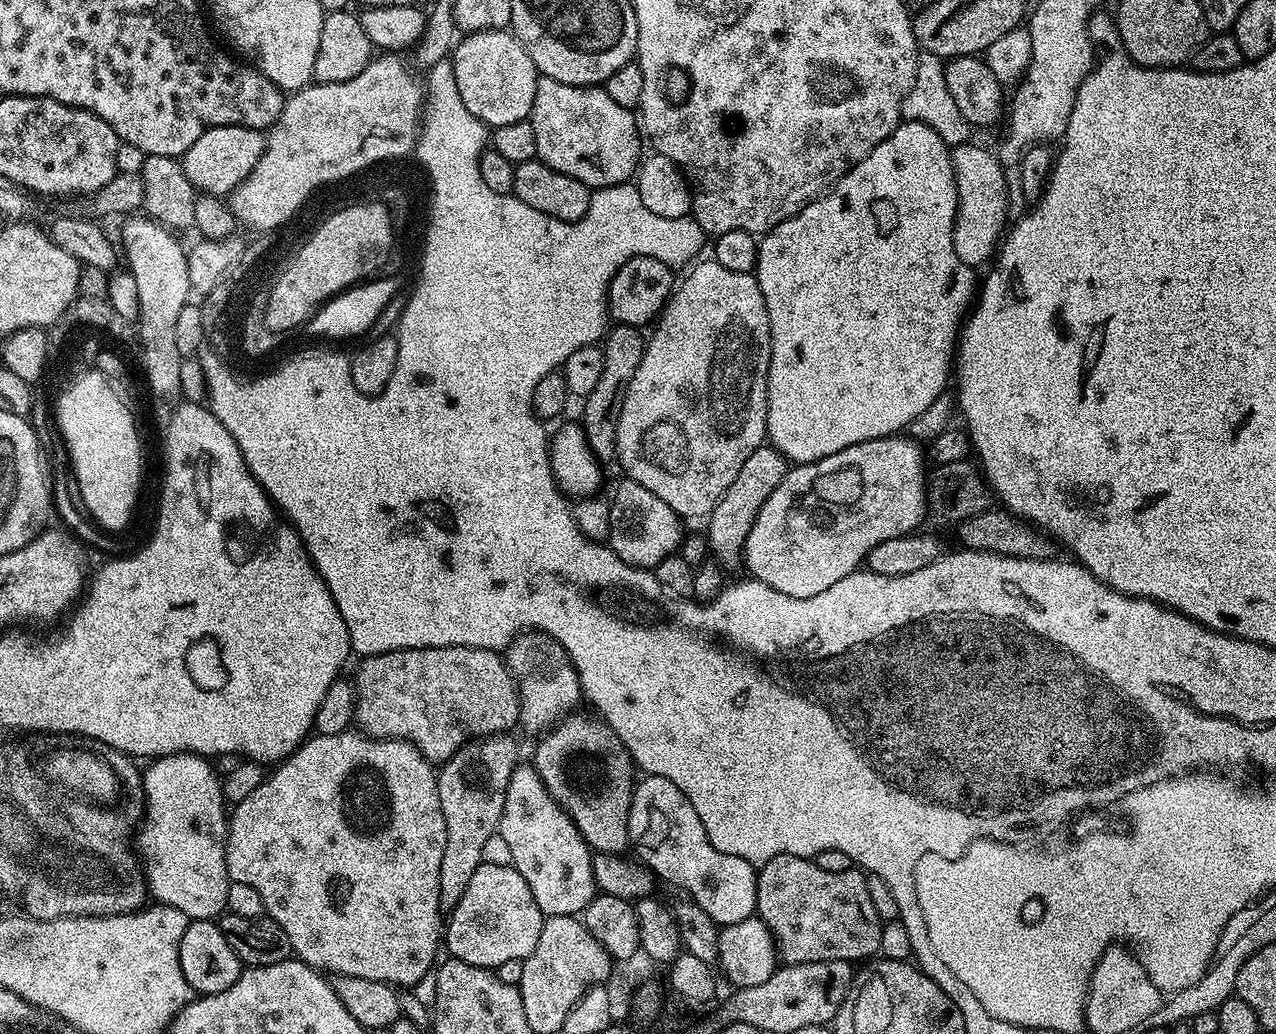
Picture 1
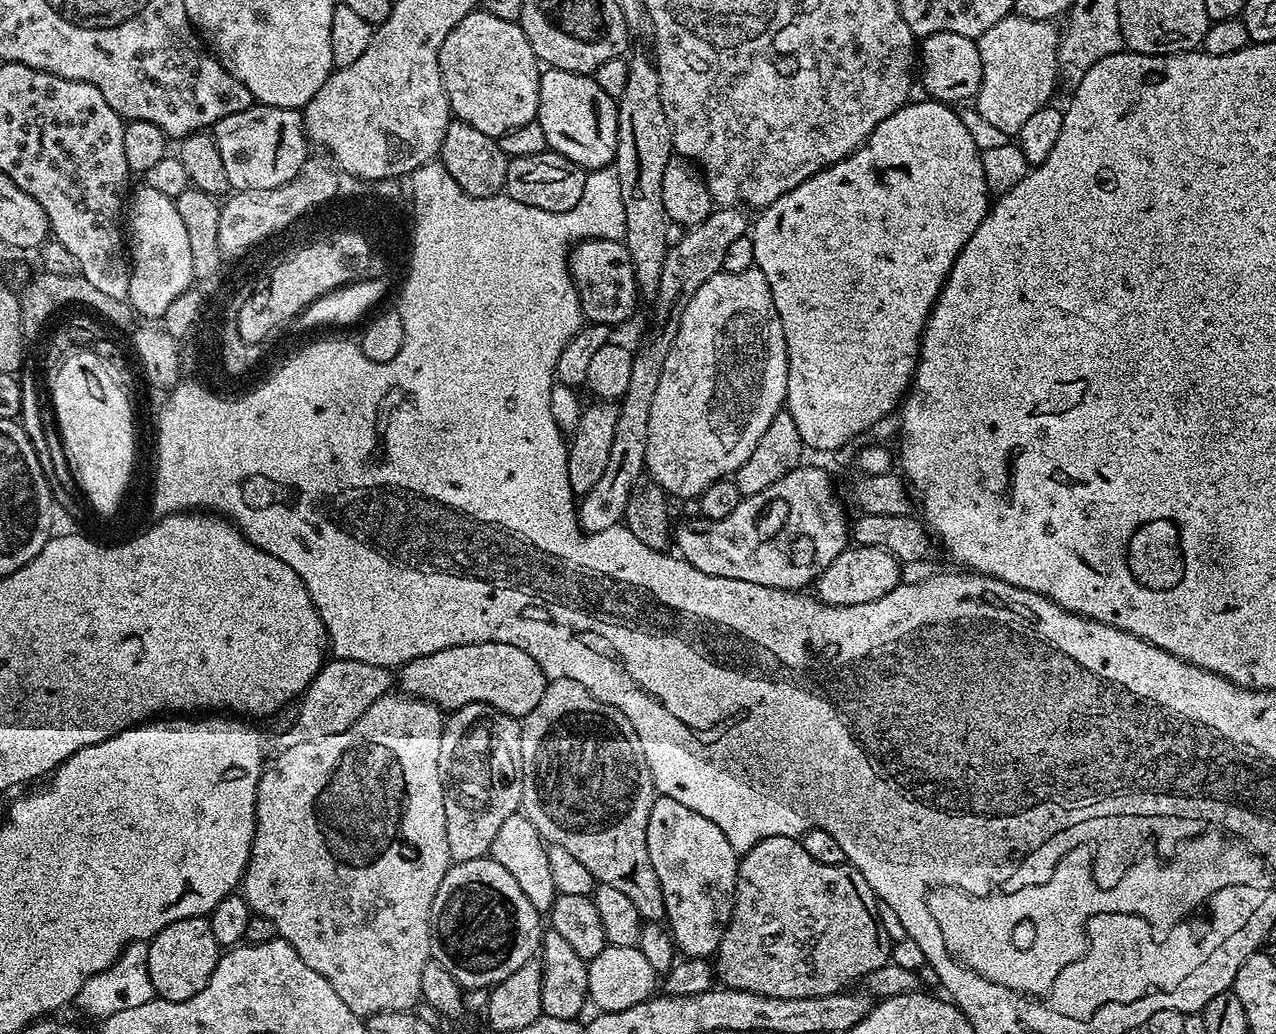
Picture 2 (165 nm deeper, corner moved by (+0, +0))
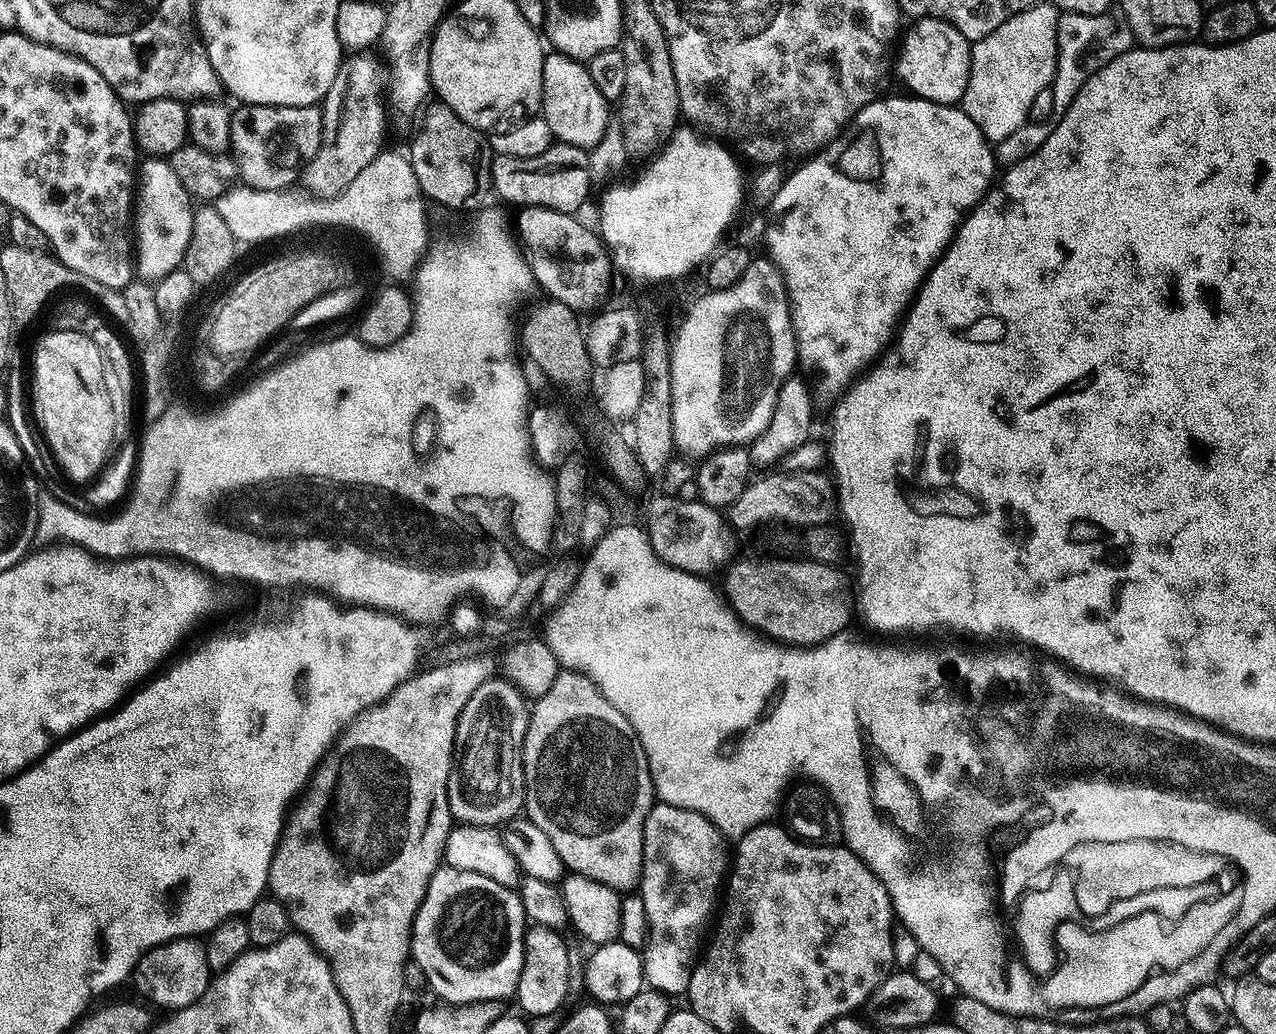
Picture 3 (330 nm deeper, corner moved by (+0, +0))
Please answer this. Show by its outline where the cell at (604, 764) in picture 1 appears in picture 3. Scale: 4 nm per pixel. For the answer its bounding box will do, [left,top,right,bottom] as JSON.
[522,670,654,892]

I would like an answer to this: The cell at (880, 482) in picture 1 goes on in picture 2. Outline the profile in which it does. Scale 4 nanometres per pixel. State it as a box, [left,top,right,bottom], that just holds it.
[674,466,850,590]

